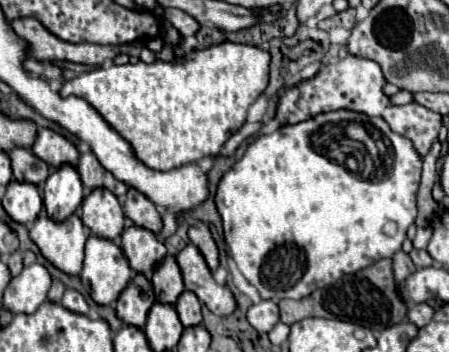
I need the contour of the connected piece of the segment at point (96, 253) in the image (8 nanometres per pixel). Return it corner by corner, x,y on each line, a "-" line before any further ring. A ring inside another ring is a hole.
92,233
86,241
84,269
80,277
96,303
110,305
132,279
132,267
128,265
122,247

